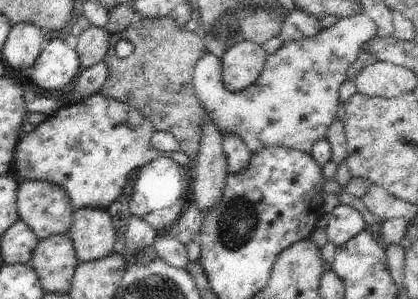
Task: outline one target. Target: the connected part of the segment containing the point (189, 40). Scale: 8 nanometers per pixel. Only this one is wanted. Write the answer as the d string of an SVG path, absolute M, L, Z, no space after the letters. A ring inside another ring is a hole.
M138 18L127 30L113 34L105 58L102 60L108 68L109 76L98 94L115 98L137 110L145 118L165 121L165 132L173 133L180 151L193 160L200 150L200 129L207 117L200 105L192 85L195 65L206 55L206 46L202 32L189 32L183 24L178 26L176 18ZM122 39L129 40L135 51L123 59L116 55L116 44Z

